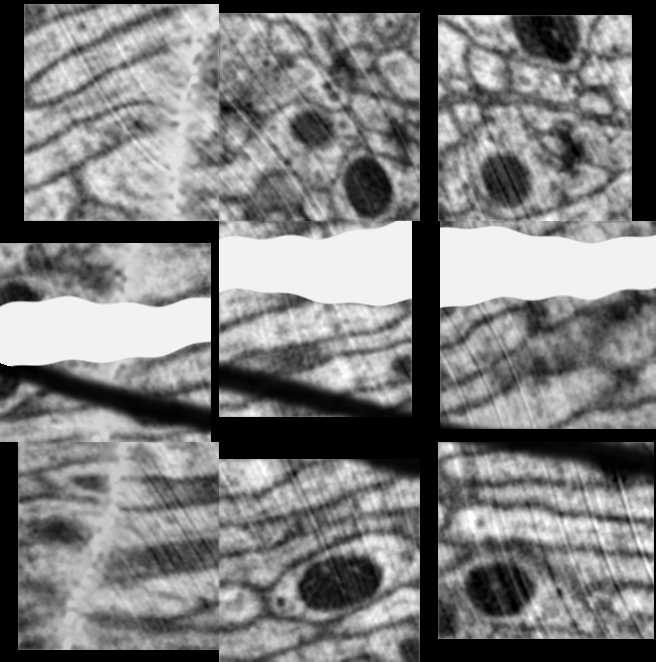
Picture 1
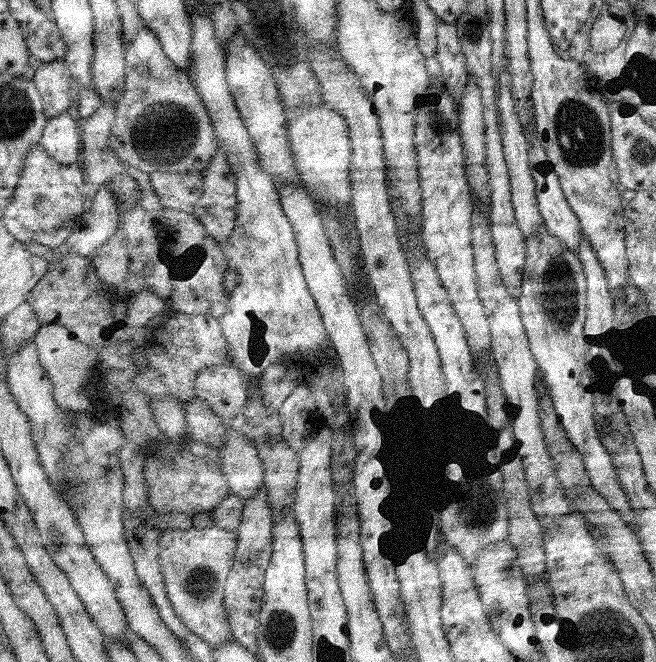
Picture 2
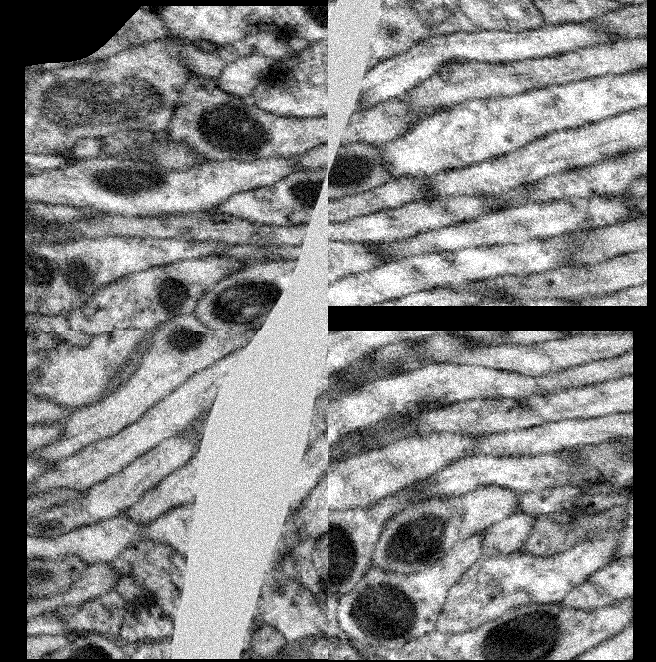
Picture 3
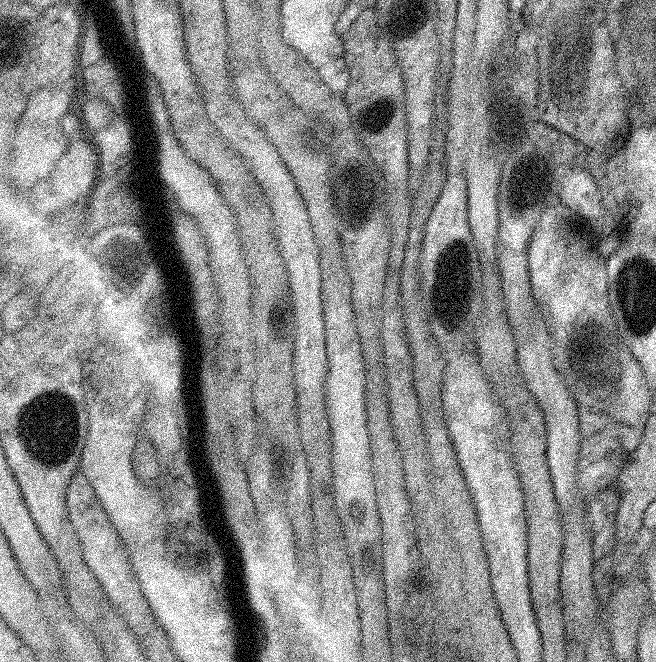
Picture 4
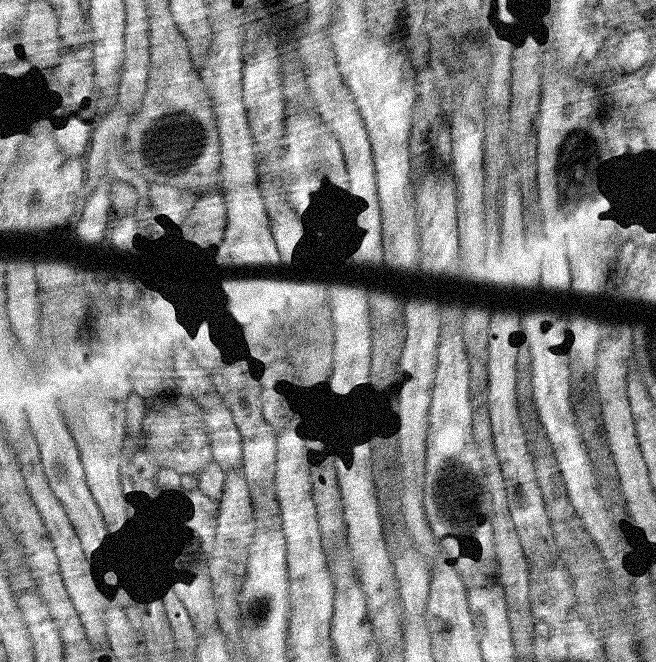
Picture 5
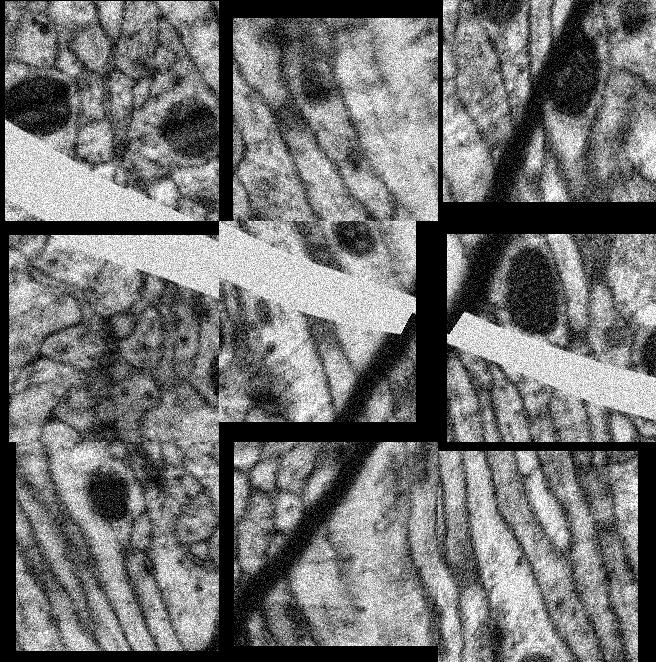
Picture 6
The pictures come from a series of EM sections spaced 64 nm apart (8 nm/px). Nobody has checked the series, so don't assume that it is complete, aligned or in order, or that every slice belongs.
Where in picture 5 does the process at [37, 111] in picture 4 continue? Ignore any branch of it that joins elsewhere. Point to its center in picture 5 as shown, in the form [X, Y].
[74, 127]

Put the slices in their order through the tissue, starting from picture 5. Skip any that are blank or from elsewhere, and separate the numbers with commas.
5, 2, 6, 1, 4, 3

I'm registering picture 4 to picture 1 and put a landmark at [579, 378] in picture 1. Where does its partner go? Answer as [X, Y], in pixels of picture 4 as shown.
[230, 60]

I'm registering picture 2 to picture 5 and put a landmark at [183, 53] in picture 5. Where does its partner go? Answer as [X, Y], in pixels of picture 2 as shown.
[158, 49]

